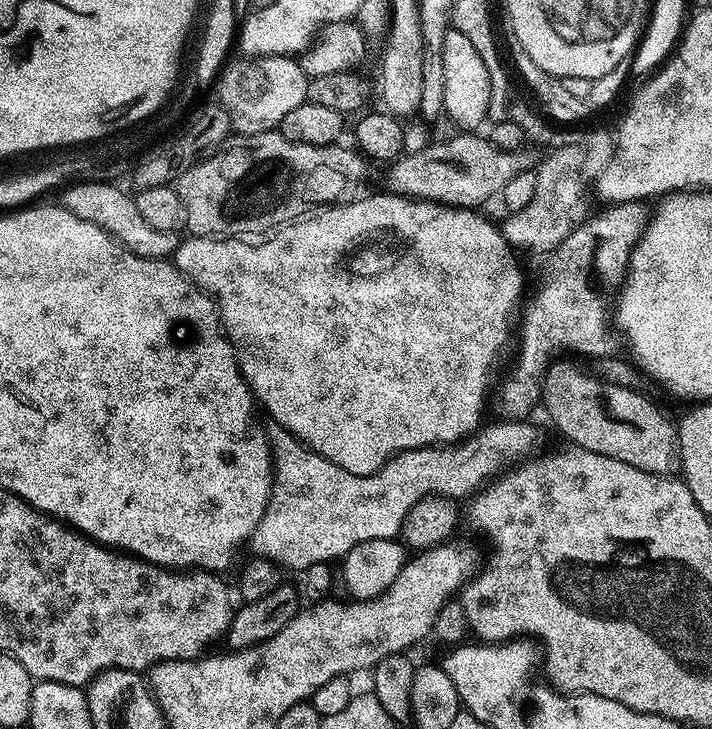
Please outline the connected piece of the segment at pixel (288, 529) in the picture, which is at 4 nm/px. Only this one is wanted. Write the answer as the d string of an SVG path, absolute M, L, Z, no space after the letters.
M501 418L497 424L485 423L470 436L454 444L441 444L427 448L411 448L389 458L382 467L369 476L350 474L342 466L334 466L317 452L304 447L291 432L276 426L270 432L272 453L272 492L268 505L250 537L252 556L273 560L281 569L305 570L311 564L339 561L354 546L371 540L391 540L401 535L403 519L410 508L427 495L444 495L451 498L469 497L478 489L500 476L509 466L523 461L536 444L536 428L527 419L509 420Z

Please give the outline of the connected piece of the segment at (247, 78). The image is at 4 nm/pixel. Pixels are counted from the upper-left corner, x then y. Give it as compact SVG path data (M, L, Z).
M253 56L239 59L232 65L229 63L218 76L218 104L230 118L231 131L242 136L253 136L279 129L282 118L286 118L290 110L306 103L310 77L302 70L299 59L292 56Z

